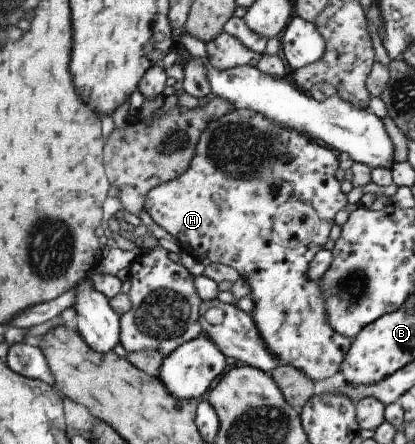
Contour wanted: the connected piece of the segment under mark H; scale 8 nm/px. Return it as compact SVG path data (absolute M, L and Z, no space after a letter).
M234 108L234 110L226 113L222 118L211 120L206 125L196 145L190 166L184 174L152 187L152 190L149 190L145 196L145 210L150 214L152 220L158 226L164 228L168 234L172 234L174 238L177 238L186 251L193 254L201 262L208 260L210 264L218 264L220 262L220 264L231 266L238 272L240 278L244 282L246 281L246 284L249 284L250 293L248 296L255 304L250 316L257 326L266 348L272 355L278 358L280 364L293 366L295 369L303 372L311 381L326 380L326 378L334 376L339 371L340 365L348 349L351 347L351 339L337 333L329 323L325 313L326 301L321 291L320 282L313 281L309 277L311 260L324 248L324 244L328 242L328 235L335 224L334 216L348 204L348 197L340 189L340 181L334 175L339 167L339 158L336 158L334 152L326 148L326 146L320 146L314 139L312 140L297 130L277 125L276 122L270 120L267 116L252 109Z

